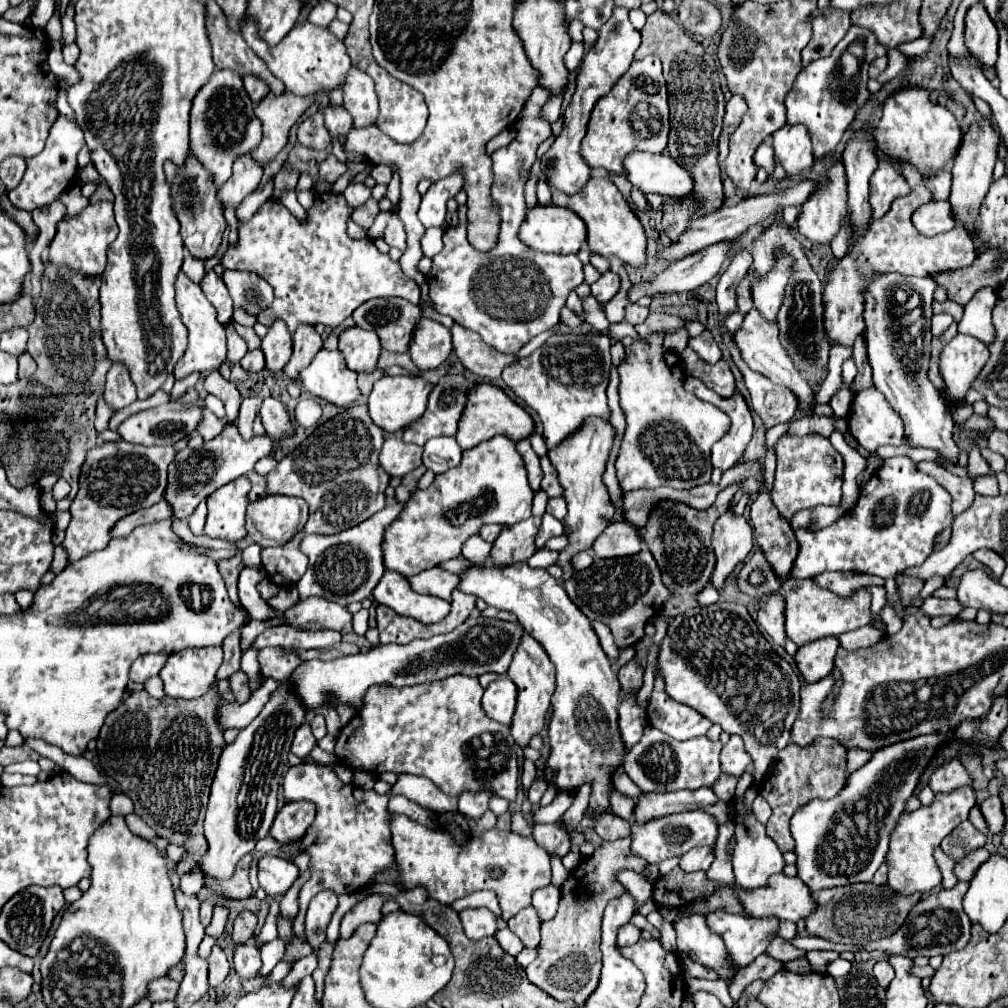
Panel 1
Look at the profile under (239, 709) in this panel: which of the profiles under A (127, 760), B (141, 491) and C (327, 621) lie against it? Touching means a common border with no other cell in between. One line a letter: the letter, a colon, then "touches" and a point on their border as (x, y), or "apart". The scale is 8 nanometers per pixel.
A: touches (217, 717)
B: apart
C: apart

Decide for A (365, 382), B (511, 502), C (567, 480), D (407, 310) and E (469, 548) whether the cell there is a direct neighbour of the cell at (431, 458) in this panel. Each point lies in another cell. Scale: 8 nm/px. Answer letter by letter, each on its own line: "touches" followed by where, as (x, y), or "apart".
A: apart
B: touches (453, 467)
C: apart
D: apart
E: apart

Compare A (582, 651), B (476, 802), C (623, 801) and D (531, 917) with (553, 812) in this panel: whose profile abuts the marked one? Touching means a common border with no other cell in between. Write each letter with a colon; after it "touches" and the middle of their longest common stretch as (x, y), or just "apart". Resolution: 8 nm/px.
A: touches (567, 791)
B: apart
C: apart
D: apart

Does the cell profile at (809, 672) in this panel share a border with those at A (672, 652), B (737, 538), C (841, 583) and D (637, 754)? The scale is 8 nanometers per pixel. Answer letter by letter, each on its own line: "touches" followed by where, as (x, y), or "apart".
A: touches (800, 675)
B: apart
C: apart
D: apart

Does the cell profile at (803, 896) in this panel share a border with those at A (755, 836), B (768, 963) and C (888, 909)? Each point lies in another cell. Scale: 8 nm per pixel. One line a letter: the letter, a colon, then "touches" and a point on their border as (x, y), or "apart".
A: touches (760, 885)
B: apart
C: touches (815, 905)

